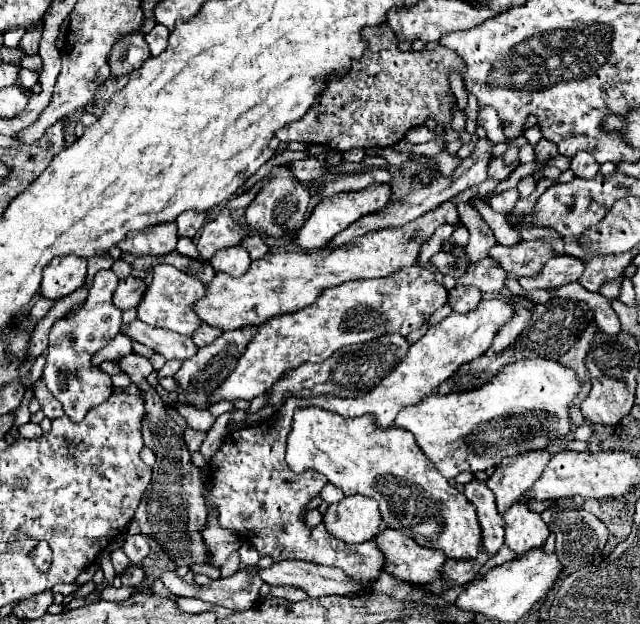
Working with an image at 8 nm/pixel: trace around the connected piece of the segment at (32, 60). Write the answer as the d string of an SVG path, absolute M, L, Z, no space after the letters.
M38 54L24 56L21 60L21 67L36 71L40 74L43 69L42 59Z

